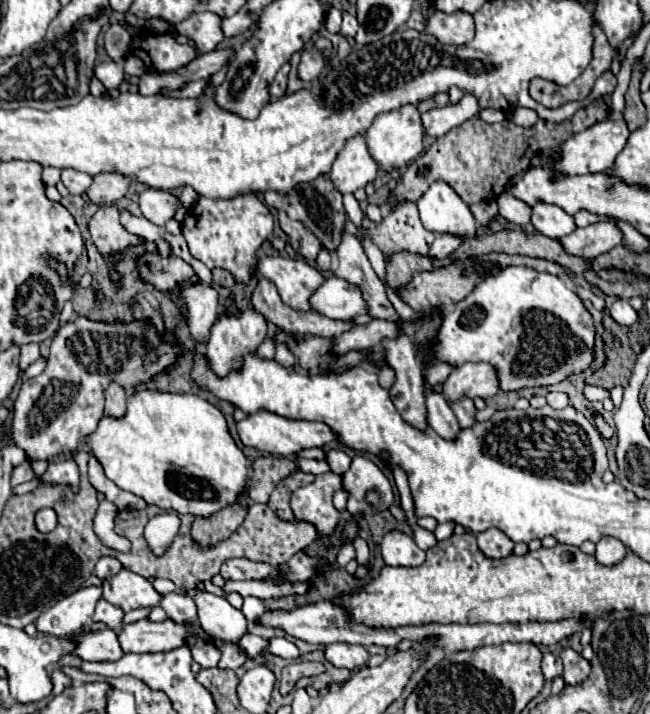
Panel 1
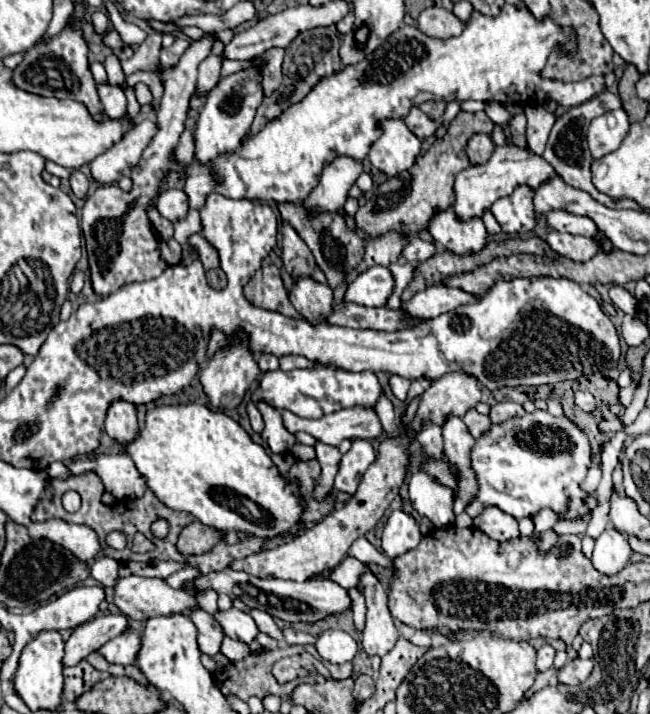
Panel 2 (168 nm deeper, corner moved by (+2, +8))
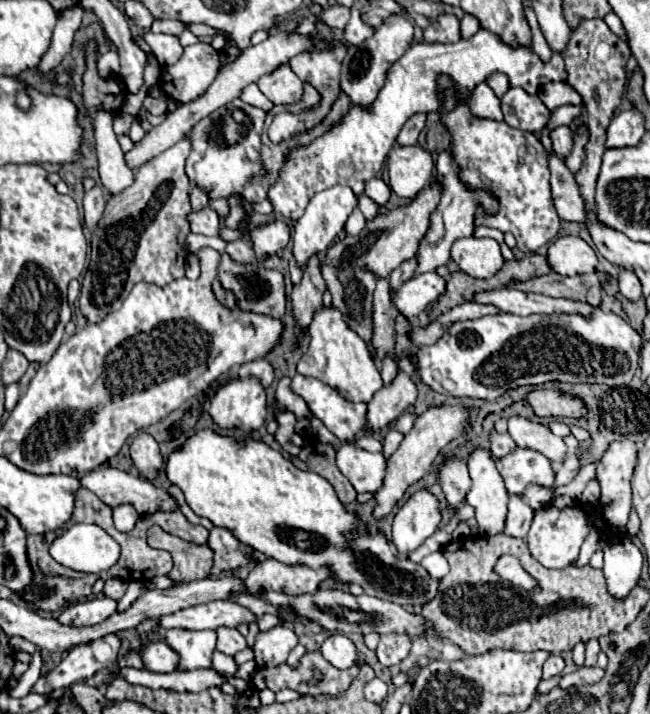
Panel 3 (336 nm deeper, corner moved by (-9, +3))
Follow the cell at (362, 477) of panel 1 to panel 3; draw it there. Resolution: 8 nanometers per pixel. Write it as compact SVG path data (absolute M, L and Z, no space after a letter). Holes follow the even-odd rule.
M342 444L336 454L340 472L350 480L356 492L376 492L384 480L384 454L372 454L352 444Z

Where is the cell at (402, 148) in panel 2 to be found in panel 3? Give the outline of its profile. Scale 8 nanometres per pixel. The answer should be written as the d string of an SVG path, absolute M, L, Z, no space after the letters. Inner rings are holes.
M394 146L388 156L390 188L396 196L412 200L434 178L434 160L420 146Z

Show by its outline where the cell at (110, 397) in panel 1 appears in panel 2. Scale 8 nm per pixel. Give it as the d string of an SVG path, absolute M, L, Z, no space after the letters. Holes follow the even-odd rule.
M117 399L109 405L105 415L105 431L115 441L129 441L137 433L137 413L133 403Z

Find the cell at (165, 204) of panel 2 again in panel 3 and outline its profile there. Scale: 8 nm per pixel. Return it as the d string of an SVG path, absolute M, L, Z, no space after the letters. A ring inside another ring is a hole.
M206 208L202 212L192 212L188 220L192 232L206 236L220 236L220 218L212 208Z

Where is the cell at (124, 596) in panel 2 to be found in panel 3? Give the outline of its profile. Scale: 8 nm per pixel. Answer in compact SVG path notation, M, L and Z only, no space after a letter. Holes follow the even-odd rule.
M216 600L192 608L184 608L170 616L160 618L160 626L168 628L184 628L184 630L216 630L220 626L238 628L240 624L258 622L258 616L252 614L248 608L230 602L230 600Z

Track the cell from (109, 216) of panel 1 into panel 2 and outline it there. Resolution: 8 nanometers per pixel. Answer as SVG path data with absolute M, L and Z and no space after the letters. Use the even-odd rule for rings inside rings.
M219 31L219 33L207 33L197 41L191 41L189 49L181 55L179 63L173 67L159 65L155 69L157 77L161 79L165 93L161 97L161 105L157 111L157 133L147 145L147 149L141 155L139 165L133 169L133 189L129 193L121 191L117 185L101 185L93 197L87 197L83 205L83 217L81 217L81 229L87 241L87 253L89 253L89 265L91 265L91 281L95 295L107 297L127 283L135 281L149 281L159 277L167 263L159 255L159 239L151 229L151 223L147 219L145 209L153 205L153 199L157 199L161 189L163 175L173 167L169 163L169 151L177 147L179 135L183 133L183 123L189 109L189 97L195 93L197 83L197 65L211 53L213 43L229 43L233 37L231 31Z

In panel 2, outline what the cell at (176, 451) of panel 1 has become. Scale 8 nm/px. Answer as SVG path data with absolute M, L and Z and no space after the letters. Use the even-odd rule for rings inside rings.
M199 403L151 407L147 409L145 425L137 431L135 439L119 443L119 447L133 459L137 471L145 477L147 487L157 495L159 501L171 509L191 513L203 525L217 527L221 531L249 531L251 535L265 539L295 533L301 525L299 517L303 507L297 499L297 485L279 475L267 451L261 445L255 445L245 429L223 411L213 411Z

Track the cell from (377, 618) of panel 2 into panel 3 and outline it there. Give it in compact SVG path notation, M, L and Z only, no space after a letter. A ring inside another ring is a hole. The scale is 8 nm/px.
M388 634L380 636L380 644L376 648L376 656L384 666L396 666L410 654L410 640L408 636Z

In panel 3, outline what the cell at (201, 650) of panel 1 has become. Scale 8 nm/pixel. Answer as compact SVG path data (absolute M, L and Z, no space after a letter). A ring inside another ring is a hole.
M218 628L218 644L216 648L228 656L234 656L236 652L246 648L244 636L236 628Z

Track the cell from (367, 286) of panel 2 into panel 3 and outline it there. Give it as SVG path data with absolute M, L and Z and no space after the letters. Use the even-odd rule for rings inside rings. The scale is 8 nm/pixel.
M426 272L416 278L406 280L406 284L394 292L392 304L396 310L404 312L410 320L416 320L422 310L432 308L432 304L446 292L446 280L436 272Z

